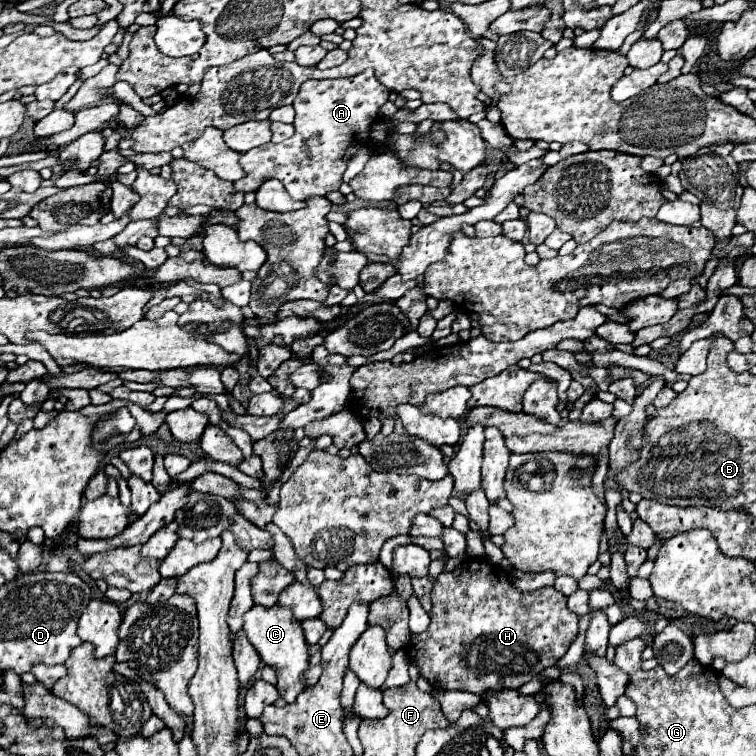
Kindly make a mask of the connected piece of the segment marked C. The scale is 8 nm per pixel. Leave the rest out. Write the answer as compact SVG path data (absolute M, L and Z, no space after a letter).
M254 605L246 615L244 615L244 631L250 639L250 643L256 647L260 653L262 661L266 665L272 665L278 675L278 693L286 703L294 703L298 693L304 689L304 681L300 675L308 669L308 643L304 639L300 621L292 617L292 609L284 609L280 605L264 609L262 605Z

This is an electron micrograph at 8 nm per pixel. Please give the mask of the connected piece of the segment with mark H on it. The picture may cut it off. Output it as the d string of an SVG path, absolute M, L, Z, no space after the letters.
M466 559L452 571L440 573L432 589L432 621L424 633L410 633L406 645L410 663L418 667L420 677L434 689L462 689L476 695L482 695L488 689L518 689L546 667L556 665L576 639L578 615L566 607L566 597L562 593L554 587L522 593L512 587L506 577L496 577L494 571L504 569L486 559Z

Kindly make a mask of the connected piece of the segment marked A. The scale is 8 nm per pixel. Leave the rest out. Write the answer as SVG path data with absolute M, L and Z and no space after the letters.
M366 69L352 79L344 77L306 81L294 99L294 137L244 153L240 165L244 167L246 177L236 181L234 187L242 193L248 193L256 191L264 179L274 177L282 181L290 197L296 201L304 201L310 195L326 195L330 191L338 191L350 157L358 149L372 145L370 125L378 119L378 109L388 101L388 95L390 91L374 77L372 69Z

